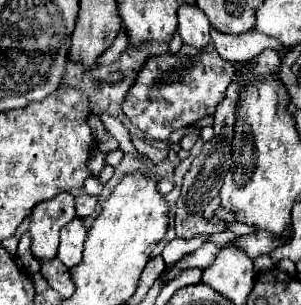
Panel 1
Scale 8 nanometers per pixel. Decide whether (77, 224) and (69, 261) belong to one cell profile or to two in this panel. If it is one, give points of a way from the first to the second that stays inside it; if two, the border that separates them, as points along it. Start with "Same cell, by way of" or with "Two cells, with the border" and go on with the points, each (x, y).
Same cell, by way of (66, 249)

